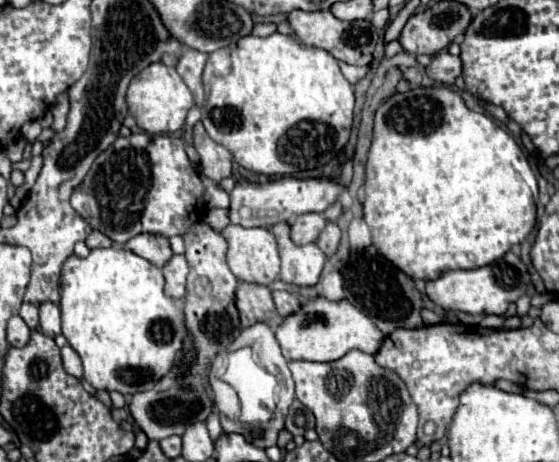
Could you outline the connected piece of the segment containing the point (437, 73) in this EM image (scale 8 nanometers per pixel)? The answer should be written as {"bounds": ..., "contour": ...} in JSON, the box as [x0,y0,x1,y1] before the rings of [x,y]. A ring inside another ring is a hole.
{"bounds":[427,49,463,85],"contour":[[[443,49],[427,65],[427,75],[443,85],[455,85],[457,77],[461,75],[461,69],[463,69],[461,59],[453,57],[447,49]]]}

